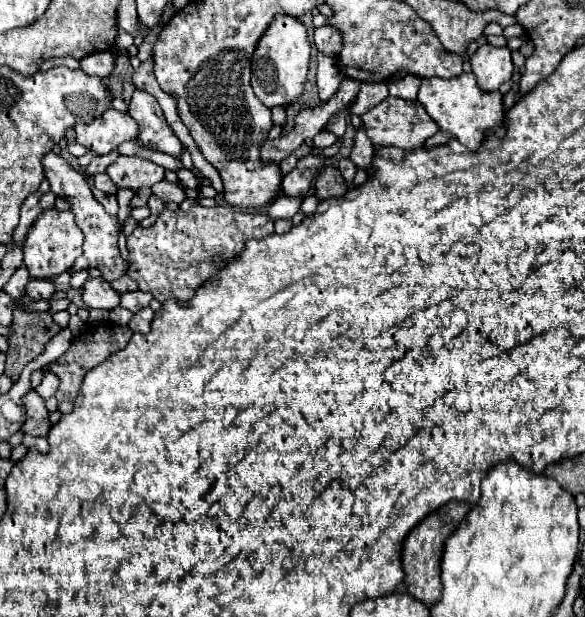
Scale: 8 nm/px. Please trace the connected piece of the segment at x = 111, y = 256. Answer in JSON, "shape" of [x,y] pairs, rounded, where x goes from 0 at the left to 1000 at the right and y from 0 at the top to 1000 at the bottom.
{"shape":[[[84,246],[84,253],[74,256],[74,276],[77,276],[77,288],[87,298],[87,308],[97,318],[115,321],[115,327],[121,331],[121,344],[128,347],[132,366],[145,379],[142,412],[128,421],[128,428],[125,428],[125,434],[118,441],[125,444],[125,441],[135,441],[135,438],[169,434],[173,438],[173,451],[183,454],[183,457],[193,457],[193,454],[214,447],[217,444],[217,425],[207,418],[203,402],[200,402],[200,386],[203,386],[203,376],[207,376],[203,353],[179,344],[179,337],[159,321],[145,285],[138,279],[132,279],[104,250]]]}

